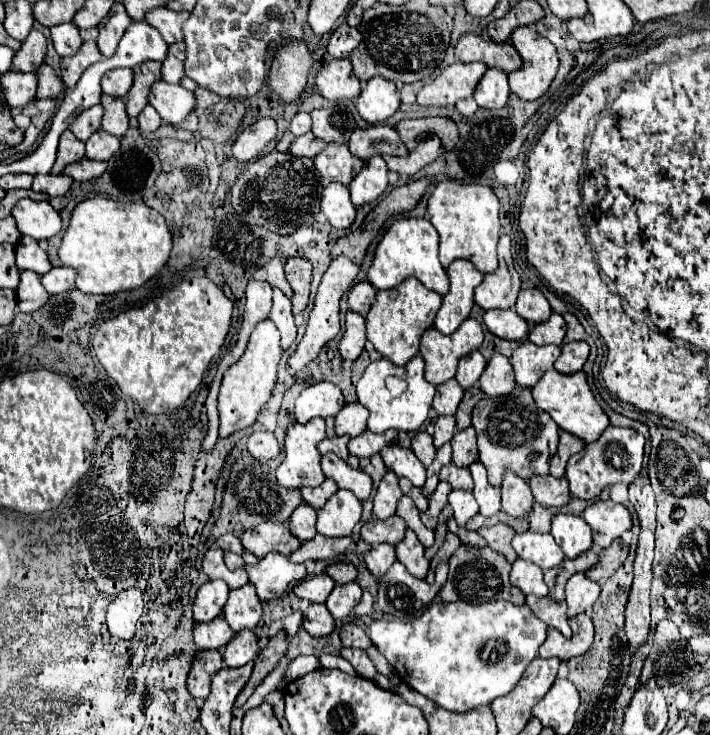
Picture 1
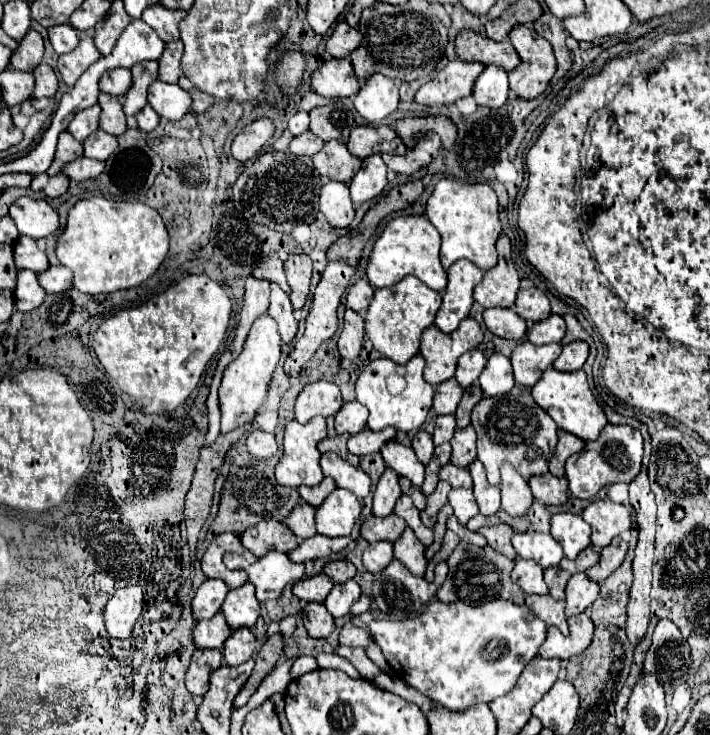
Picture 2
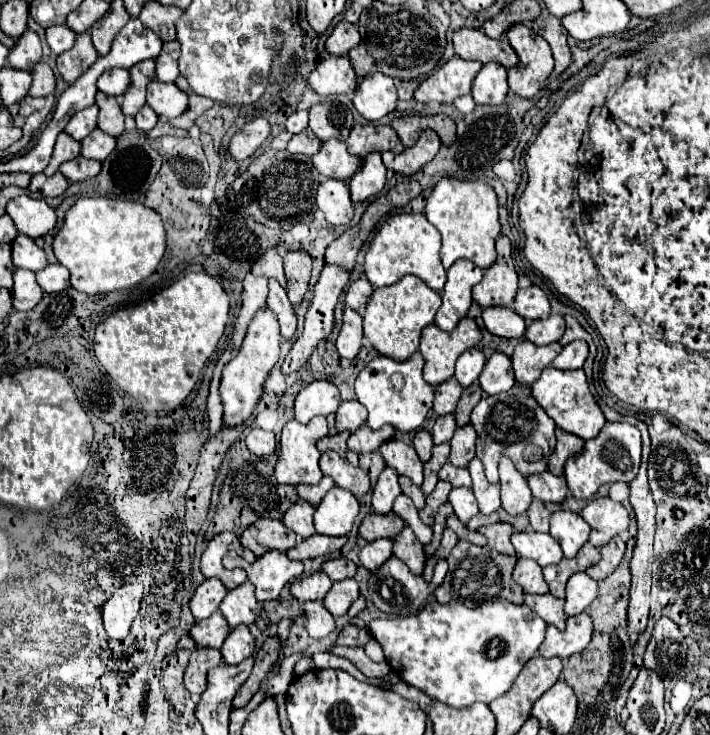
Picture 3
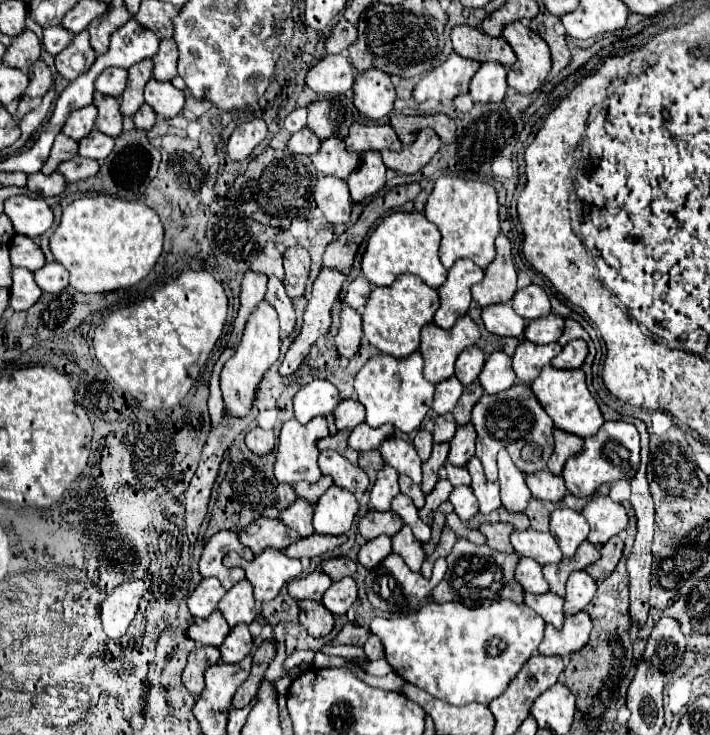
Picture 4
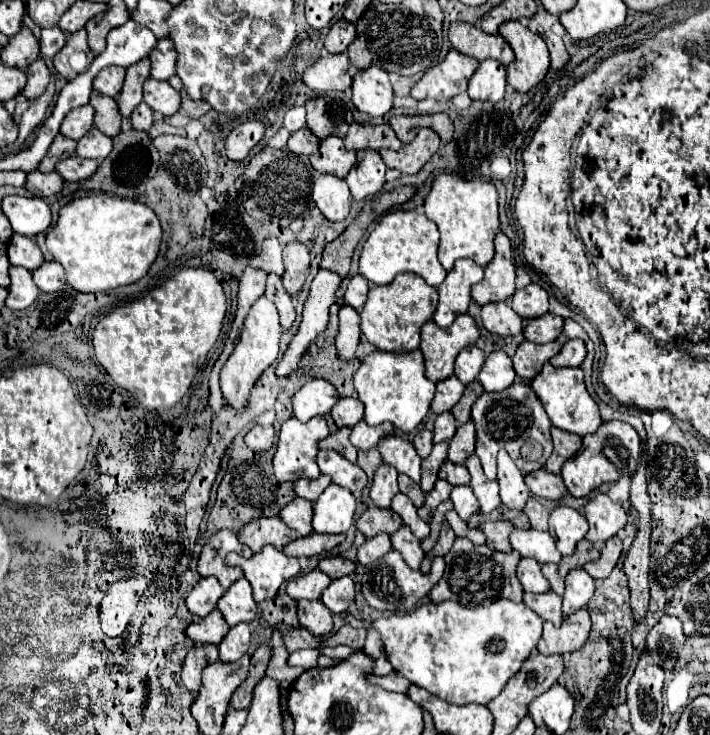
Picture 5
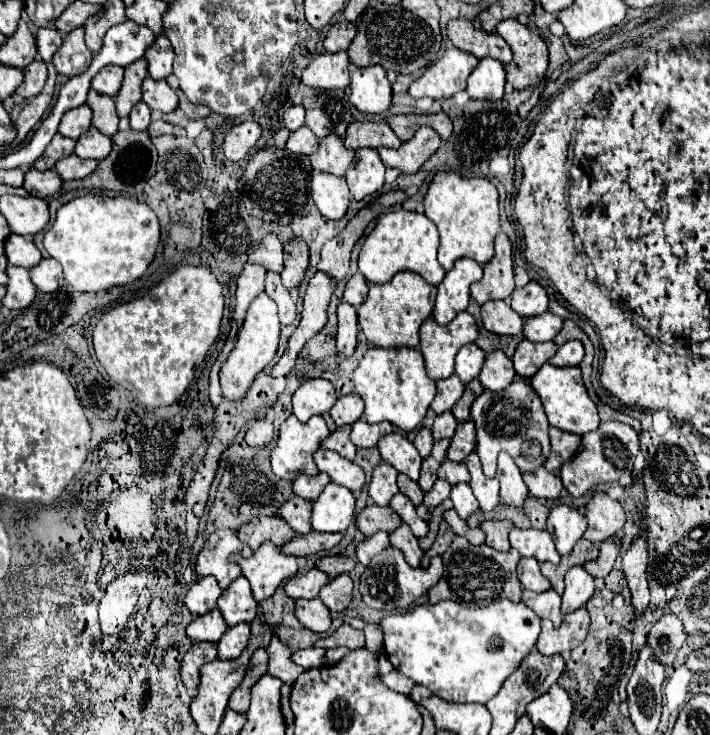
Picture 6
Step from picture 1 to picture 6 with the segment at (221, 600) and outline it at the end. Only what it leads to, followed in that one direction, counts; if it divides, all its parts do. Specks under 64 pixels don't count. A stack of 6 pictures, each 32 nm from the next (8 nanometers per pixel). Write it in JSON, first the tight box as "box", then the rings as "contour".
{"box":[184,576,222,616],"contour":[[[206,576],[206,578],[200,578],[188,590],[188,594],[184,596],[184,604],[194,616],[204,616],[212,608],[216,608],[216,600],[220,598],[220,594],[222,594],[222,588],[216,584],[216,578]]]}

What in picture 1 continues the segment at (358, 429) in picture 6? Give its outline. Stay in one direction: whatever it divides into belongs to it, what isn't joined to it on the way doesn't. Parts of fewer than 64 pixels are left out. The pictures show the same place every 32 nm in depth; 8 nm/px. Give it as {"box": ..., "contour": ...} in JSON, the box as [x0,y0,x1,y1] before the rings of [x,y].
{"box":[348,430,398,458],"contour":[[[366,430],[348,442],[348,450],[356,458],[368,458],[372,454],[378,454],[384,446],[396,442],[398,442],[398,430],[388,430],[384,434],[372,434]]]}

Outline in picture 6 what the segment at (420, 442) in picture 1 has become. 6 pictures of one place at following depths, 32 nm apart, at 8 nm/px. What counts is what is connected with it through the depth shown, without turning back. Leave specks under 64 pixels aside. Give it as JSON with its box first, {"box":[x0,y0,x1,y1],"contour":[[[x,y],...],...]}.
{"box":[414,428,434,458],"contour":[[[420,428],[420,432],[414,438],[414,446],[416,446],[416,450],[420,452],[422,458],[426,458],[432,452],[432,444],[434,444],[434,440],[432,440],[430,428]]]}

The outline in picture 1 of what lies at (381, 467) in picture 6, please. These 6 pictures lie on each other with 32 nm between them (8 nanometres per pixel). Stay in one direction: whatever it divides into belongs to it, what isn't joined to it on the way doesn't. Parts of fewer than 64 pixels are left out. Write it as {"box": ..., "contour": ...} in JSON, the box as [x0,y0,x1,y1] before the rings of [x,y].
{"box":[374,470,402,520],"contour":[[[388,470],[388,474],[382,478],[374,496],[374,516],[380,520],[394,516],[400,496],[402,496],[402,490],[398,486],[398,476]]]}

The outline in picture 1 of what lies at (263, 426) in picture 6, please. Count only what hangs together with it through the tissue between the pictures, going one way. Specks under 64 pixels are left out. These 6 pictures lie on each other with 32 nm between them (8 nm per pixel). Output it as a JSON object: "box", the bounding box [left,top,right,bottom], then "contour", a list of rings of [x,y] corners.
{"box":[248,430,280,460],"contour":[[[256,430],[248,438],[248,452],[256,460],[272,460],[280,454],[280,446],[278,446],[278,440],[272,432]]]}

